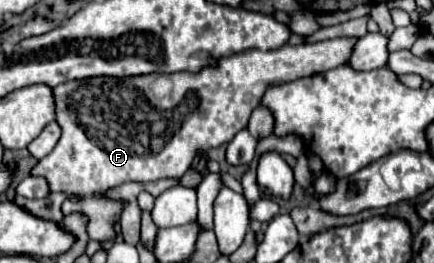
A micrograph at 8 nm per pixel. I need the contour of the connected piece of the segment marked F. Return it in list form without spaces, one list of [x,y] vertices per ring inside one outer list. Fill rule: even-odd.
[[[337,37],[319,43],[303,45],[285,45],[275,51],[251,49],[231,57],[223,57],[219,67],[207,67],[199,73],[173,73],[173,75],[141,75],[141,77],[91,77],[81,81],[69,81],[53,89],[57,123],[63,129],[63,135],[55,149],[43,157],[31,175],[41,175],[49,181],[51,191],[65,191],[81,195],[79,203],[65,201],[63,215],[71,211],[83,211],[89,217],[89,239],[95,241],[116,241],[117,235],[113,221],[119,219],[123,211],[123,201],[109,201],[95,197],[97,193],[107,191],[109,187],[121,185],[125,181],[157,181],[165,177],[183,177],[191,167],[197,151],[207,151],[209,147],[219,147],[229,143],[241,129],[247,127],[251,111],[259,105],[261,95],[273,83],[295,81],[301,77],[311,77],[325,73],[343,63],[349,63],[351,51],[357,43],[357,37]]]

